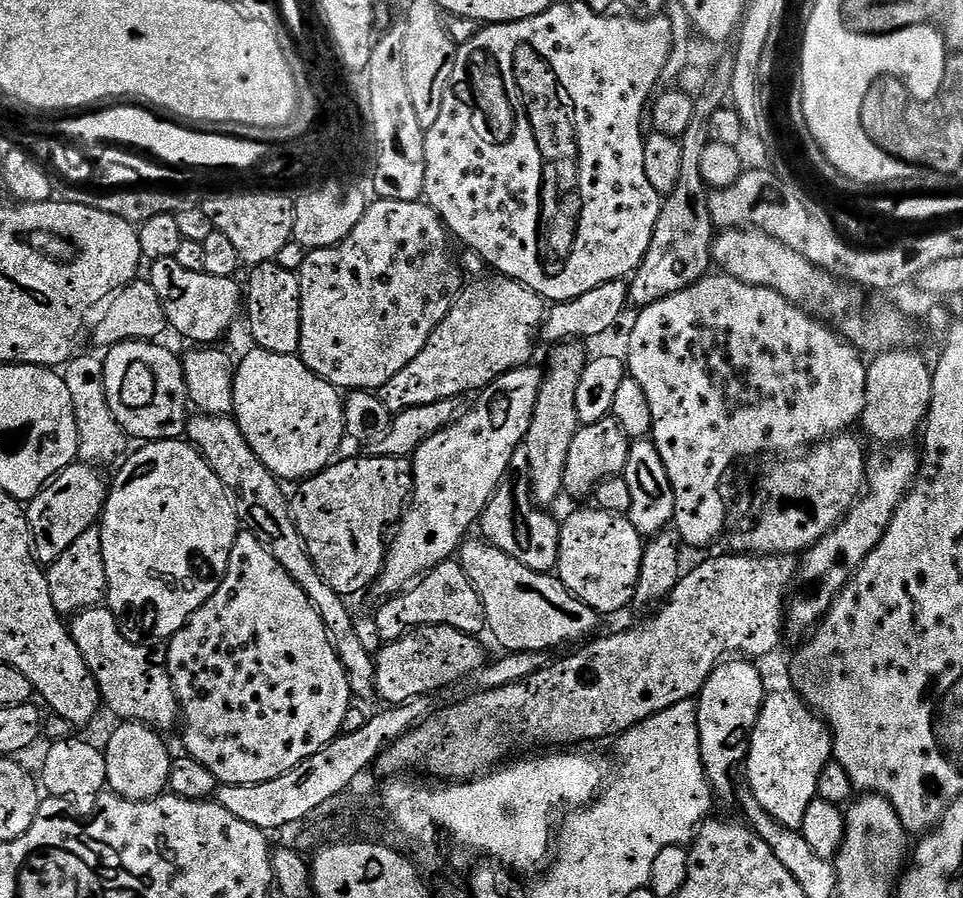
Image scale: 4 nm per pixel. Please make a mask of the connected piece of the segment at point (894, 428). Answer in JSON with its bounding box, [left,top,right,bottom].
[862,350,932,446]

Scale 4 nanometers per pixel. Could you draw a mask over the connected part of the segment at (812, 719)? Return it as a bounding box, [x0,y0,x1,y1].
[747,691,833,829]

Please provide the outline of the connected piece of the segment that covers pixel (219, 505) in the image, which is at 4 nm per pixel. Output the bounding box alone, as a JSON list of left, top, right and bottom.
[98,439,242,643]

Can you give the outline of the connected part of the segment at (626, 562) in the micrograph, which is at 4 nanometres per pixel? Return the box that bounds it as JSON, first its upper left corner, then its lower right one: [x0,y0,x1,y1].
[555,506,645,613]

